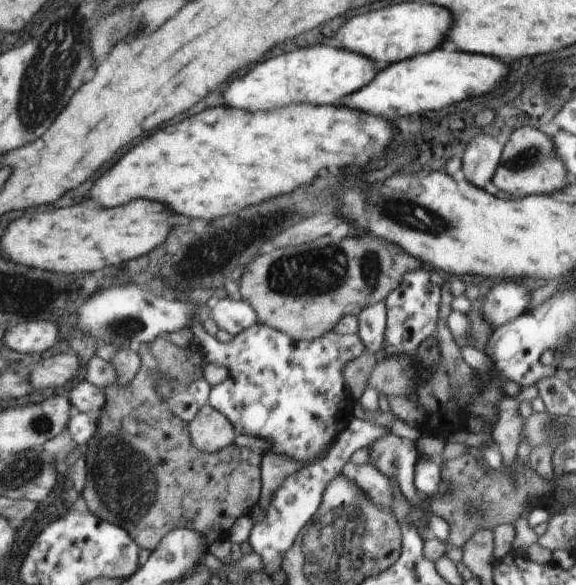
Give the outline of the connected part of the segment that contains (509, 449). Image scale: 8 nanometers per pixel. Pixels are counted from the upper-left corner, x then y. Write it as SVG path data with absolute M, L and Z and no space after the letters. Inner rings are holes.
M505 396L500 402L500 415L491 431L495 446L502 456L502 462L511 469L516 462L517 446L521 440L523 418L519 414L519 403L515 397Z

